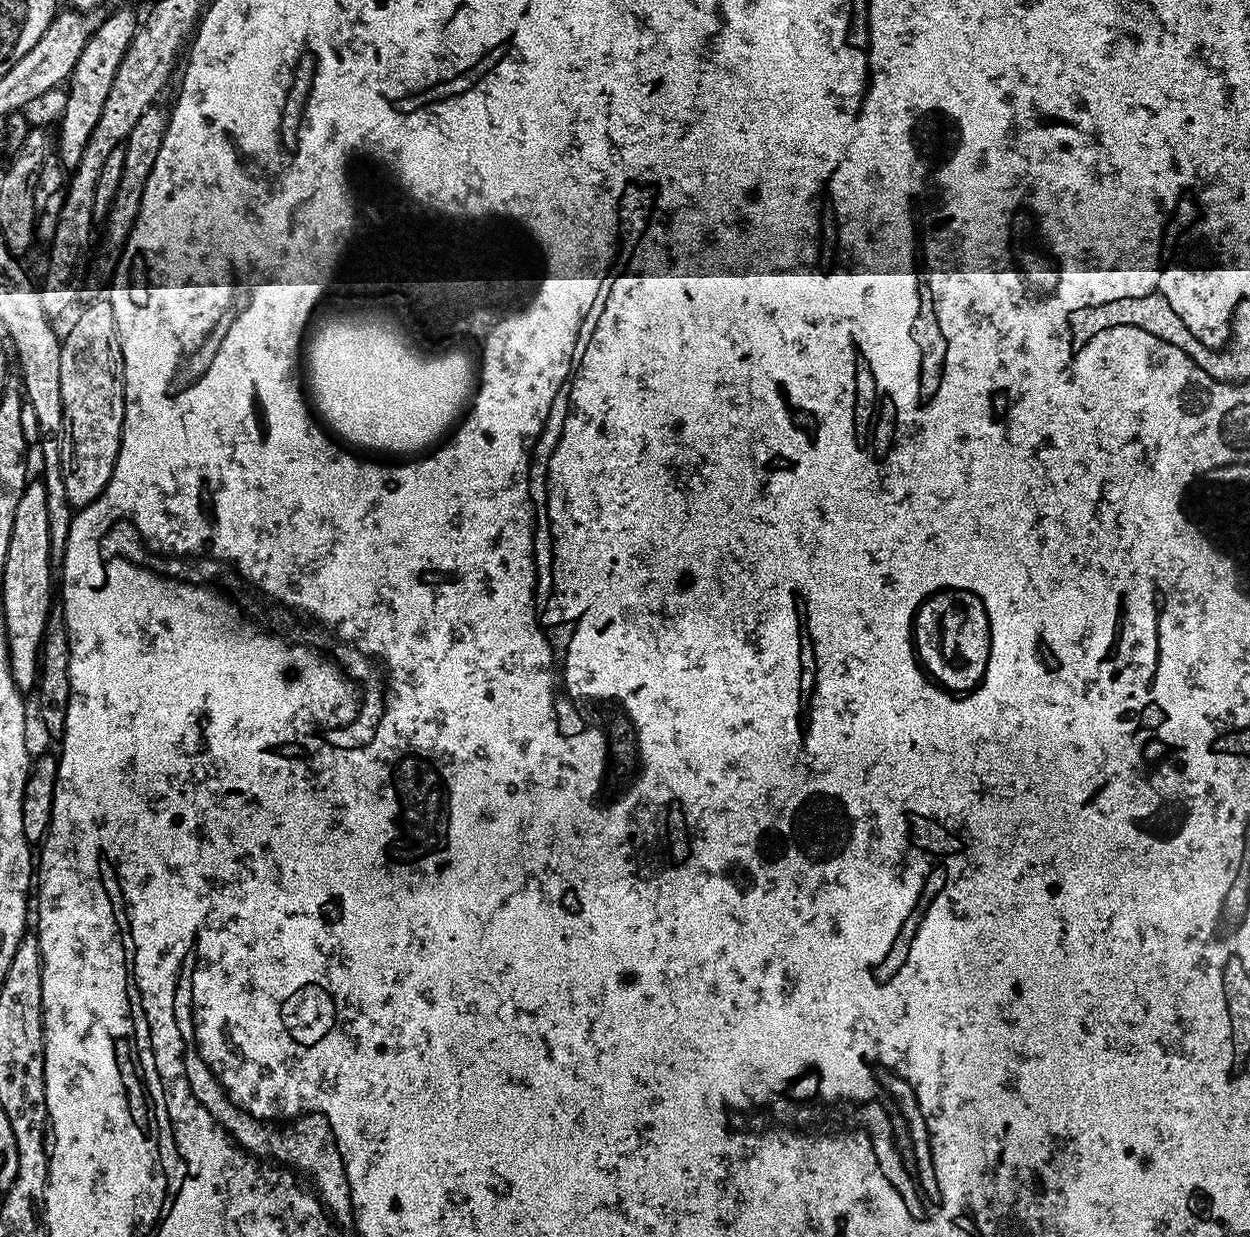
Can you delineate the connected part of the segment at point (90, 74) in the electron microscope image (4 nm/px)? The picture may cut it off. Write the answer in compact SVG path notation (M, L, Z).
M120 8L101 19L92 36L86 42L71 76L66 81L68 97L64 100L64 113L60 116L60 137L55 137L54 148L60 151L60 160L68 170L78 166L78 158L82 158L82 150L86 150L86 142L90 142L90 130L98 123L98 114L102 114L102 105L106 103L106 94L110 94L110 85L114 82L114 74L118 74L118 66L130 46L138 27L138 16L128 8Z

